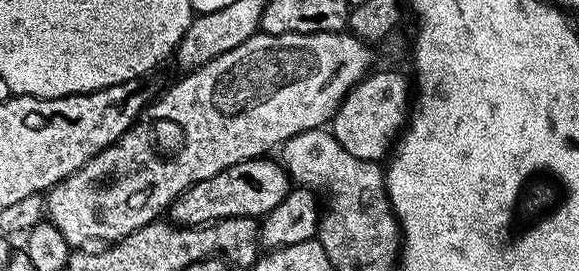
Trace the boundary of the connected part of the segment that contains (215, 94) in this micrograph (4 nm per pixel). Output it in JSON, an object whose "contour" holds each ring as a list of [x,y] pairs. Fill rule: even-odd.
{"contour":[[[259,32],[253,34],[251,38],[244,40],[244,44],[240,44],[240,48],[232,48],[232,52],[224,52],[224,56],[216,56],[216,60],[208,60],[208,64],[182,76],[182,79],[158,103],[156,103],[157,101],[153,103],[154,110],[153,106],[147,109],[142,117],[134,123],[132,129],[124,132],[124,136],[120,136],[120,140],[116,140],[116,144],[104,148],[92,160],[88,160],[88,164],[79,168],[76,173],[69,174],[62,182],[56,183],[44,198],[44,210],[48,215],[48,220],[62,233],[64,240],[72,248],[86,248],[91,244],[119,242],[124,236],[144,228],[150,222],[159,221],[164,212],[169,211],[171,204],[195,182],[208,180],[212,176],[216,176],[216,172],[224,172],[224,168],[228,168],[232,164],[240,164],[244,160],[269,155],[273,146],[274,149],[281,147],[283,142],[300,132],[325,127],[333,119],[348,91],[359,80],[371,73],[370,50],[371,47],[367,43],[360,41],[356,35],[349,32],[312,32],[311,34],[263,34]],[[162,126],[178,126],[179,132],[182,133],[182,143],[174,142],[169,148],[166,143],[162,142]]]}

